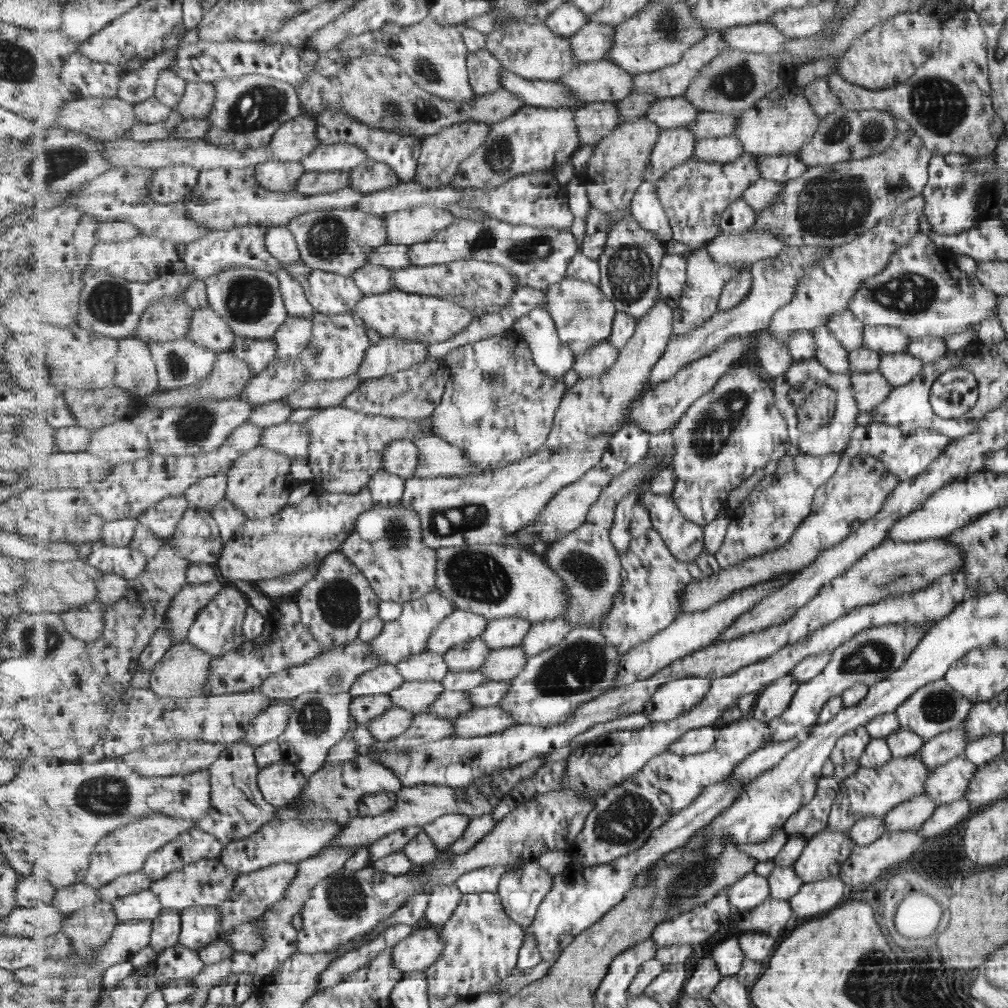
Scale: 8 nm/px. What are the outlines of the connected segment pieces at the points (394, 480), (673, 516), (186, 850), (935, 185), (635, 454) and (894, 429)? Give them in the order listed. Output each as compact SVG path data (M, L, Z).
M385 470L374 474L368 484L374 496L374 504L387 506L401 503L406 481L402 476Z
M645 490L640 502L651 514L652 529L662 534L663 542L679 560L692 562L706 552L706 527L687 520L672 495Z
M195 826L178 840L173 840L161 850L151 853L143 871L151 877L152 882L158 881L192 862L217 859L223 849L224 844L214 834Z
M933 154L927 164L927 183L920 194L923 198L923 214L931 232L937 235L961 234L978 225L977 205L981 187L985 183L983 176L975 176L969 166L951 167L942 156Z
M628 423L609 442L599 468L619 476L630 466L641 463L650 452L652 434L639 426Z
M870 422L864 426L858 426L854 430L852 441L845 450L846 455L875 456L879 463L887 467L898 479L909 480L919 473L924 472L939 455L946 450L950 438L947 435L932 432L929 429L915 428L912 431L903 432L899 426L889 426L883 423Z

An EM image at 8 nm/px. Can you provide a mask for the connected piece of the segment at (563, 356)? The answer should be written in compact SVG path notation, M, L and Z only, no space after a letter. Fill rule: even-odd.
M543 307L534 309L530 314L521 318L519 323L515 323L513 333L521 335L530 344L534 354L534 361L545 374L560 379L574 368L576 354L571 350L570 346L567 346L561 340L553 316L547 310L543 310Z

